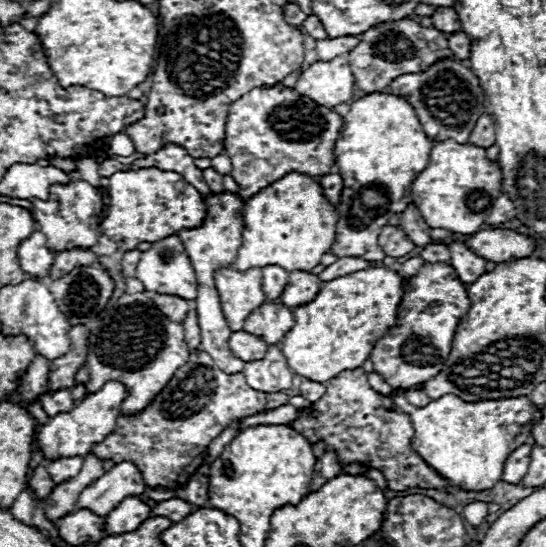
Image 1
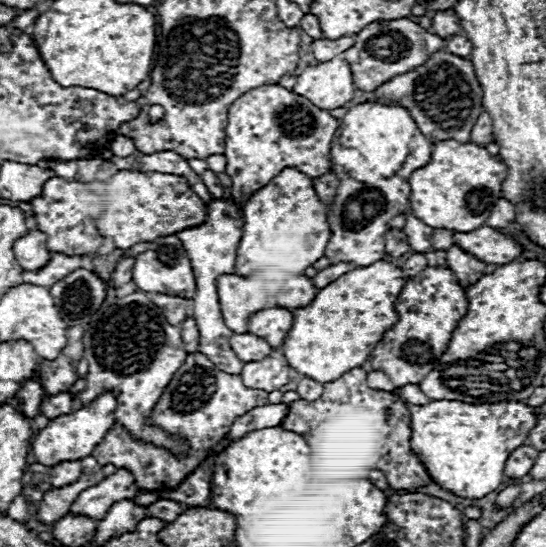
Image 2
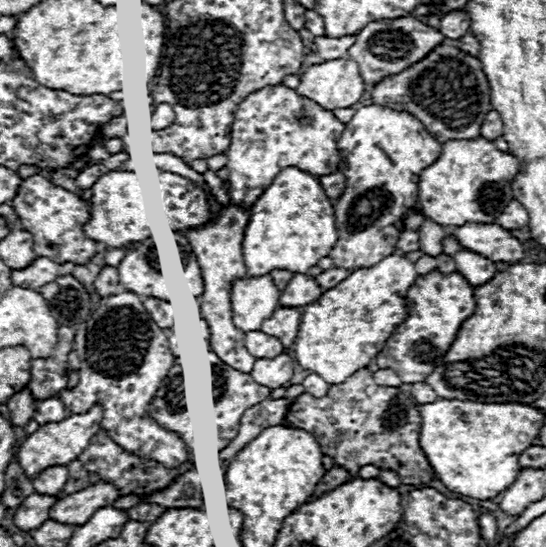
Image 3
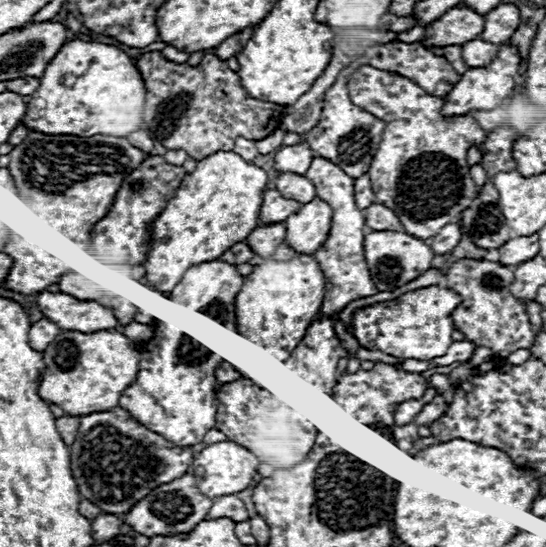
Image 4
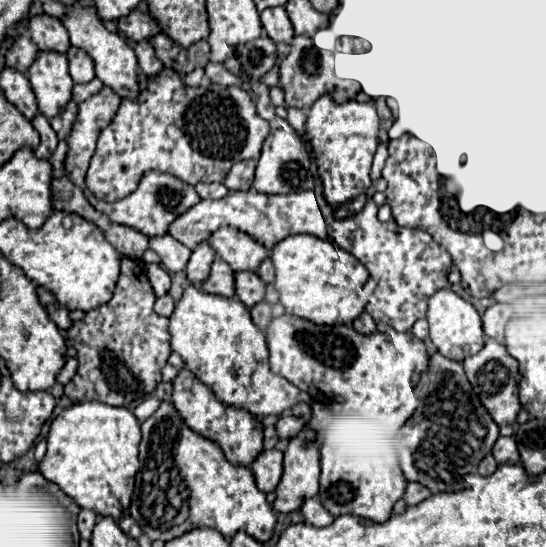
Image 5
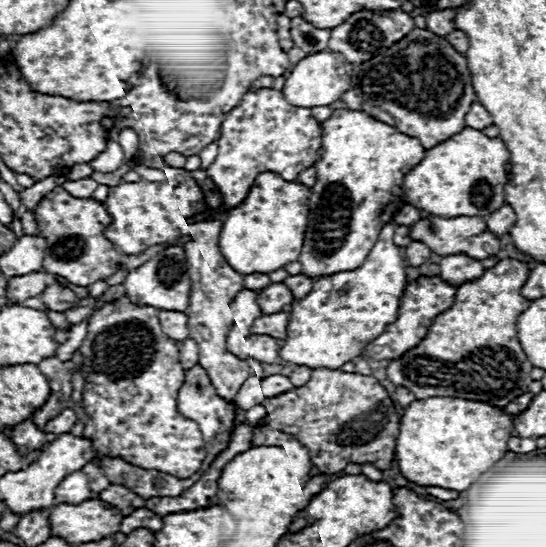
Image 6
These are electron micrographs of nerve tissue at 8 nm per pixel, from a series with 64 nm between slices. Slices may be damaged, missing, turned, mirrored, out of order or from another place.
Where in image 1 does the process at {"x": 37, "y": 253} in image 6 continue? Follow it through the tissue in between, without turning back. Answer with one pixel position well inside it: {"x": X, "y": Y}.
{"x": 35, "y": 259}

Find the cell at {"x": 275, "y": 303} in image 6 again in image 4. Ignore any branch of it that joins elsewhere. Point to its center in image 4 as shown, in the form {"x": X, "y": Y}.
{"x": 263, "y": 239}

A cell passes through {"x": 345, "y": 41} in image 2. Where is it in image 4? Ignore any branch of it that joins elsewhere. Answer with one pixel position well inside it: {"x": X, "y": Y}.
{"x": 232, "y": 507}

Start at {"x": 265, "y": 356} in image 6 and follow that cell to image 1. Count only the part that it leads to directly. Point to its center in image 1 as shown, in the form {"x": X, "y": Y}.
{"x": 249, "y": 348}

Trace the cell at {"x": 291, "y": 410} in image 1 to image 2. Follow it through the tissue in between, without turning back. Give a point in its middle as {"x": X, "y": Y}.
{"x": 271, "y": 415}

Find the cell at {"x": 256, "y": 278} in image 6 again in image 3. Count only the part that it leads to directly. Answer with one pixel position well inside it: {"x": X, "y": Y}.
{"x": 281, "y": 278}

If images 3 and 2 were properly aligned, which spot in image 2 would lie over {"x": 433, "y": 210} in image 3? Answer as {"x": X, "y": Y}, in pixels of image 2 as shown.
{"x": 422, "y": 212}

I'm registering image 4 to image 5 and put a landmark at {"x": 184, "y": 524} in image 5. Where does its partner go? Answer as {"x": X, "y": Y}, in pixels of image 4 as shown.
{"x": 30, "y": 185}

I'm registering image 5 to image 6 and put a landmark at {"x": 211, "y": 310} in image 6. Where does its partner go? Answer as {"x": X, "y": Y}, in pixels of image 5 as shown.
{"x": 251, "y": 213}

